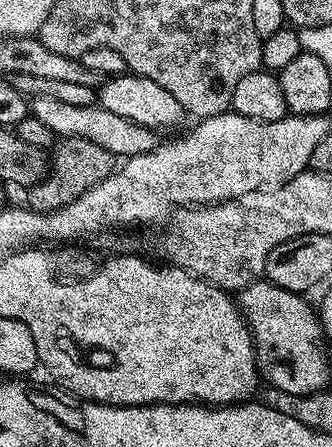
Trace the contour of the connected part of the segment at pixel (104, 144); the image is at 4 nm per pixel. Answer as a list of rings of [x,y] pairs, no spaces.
[[[43,95],[33,100],[32,115],[33,118],[44,121],[44,125],[52,129],[55,137],[92,141],[92,145],[100,145],[100,149],[111,151],[116,157],[143,155],[155,150],[160,143],[159,136],[154,131],[133,123],[127,117],[110,113],[99,105],[64,105],[64,101],[56,101],[56,97]]]

